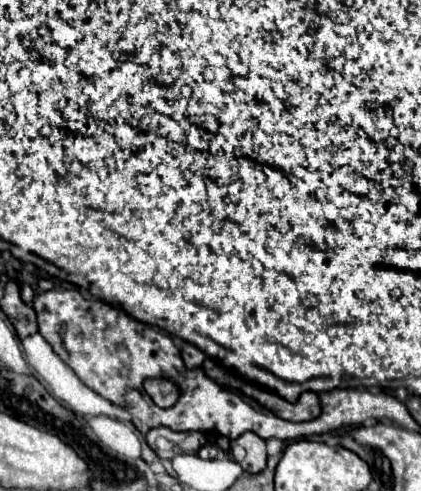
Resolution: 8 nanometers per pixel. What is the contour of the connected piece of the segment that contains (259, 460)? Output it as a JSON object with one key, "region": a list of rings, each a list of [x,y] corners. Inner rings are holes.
{"region":[[[243,433],[239,439],[235,439],[237,445],[241,445],[247,455],[245,459],[241,461],[241,467],[247,471],[247,473],[261,473],[267,465],[267,447],[265,447],[265,441],[255,435],[255,433]]]}

